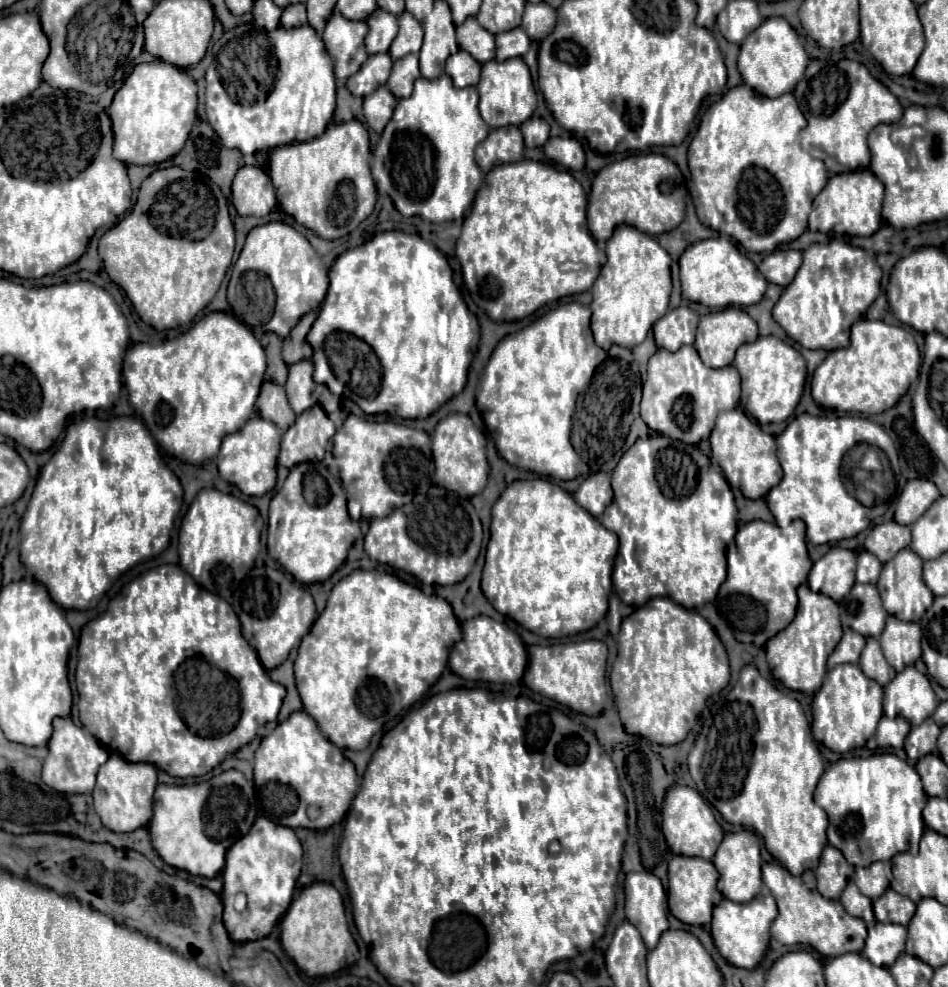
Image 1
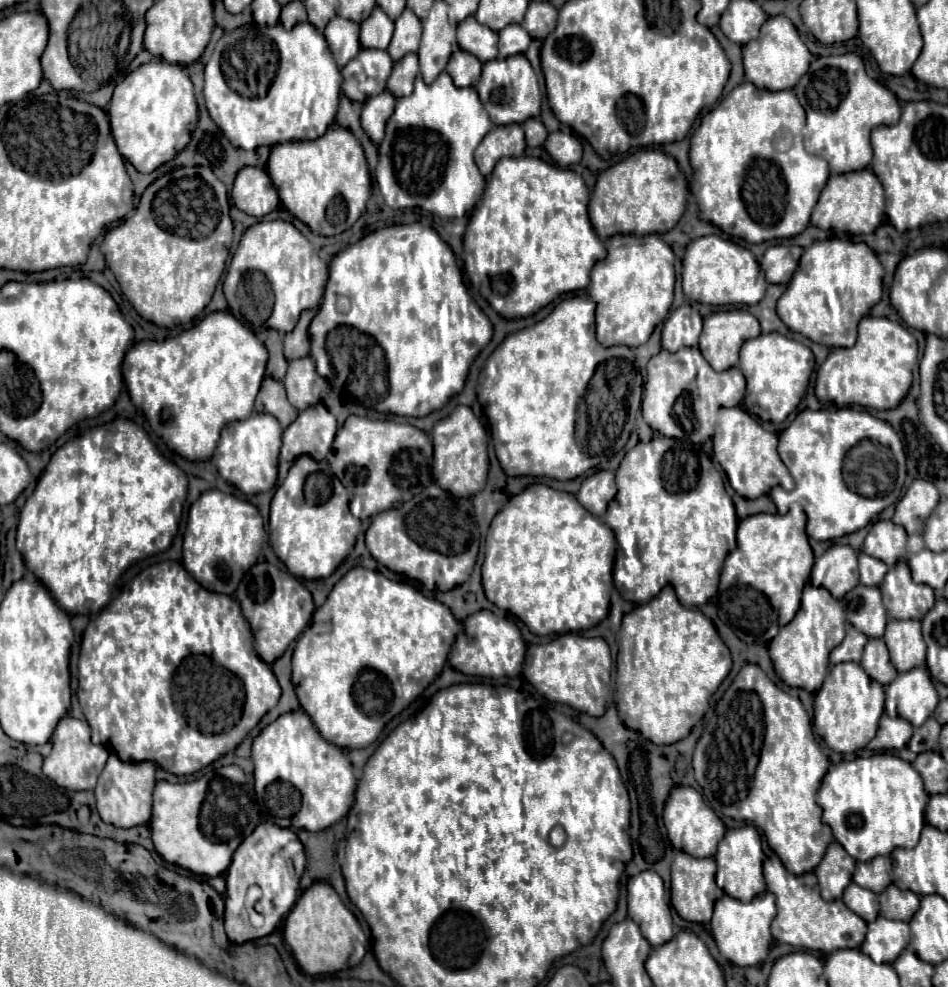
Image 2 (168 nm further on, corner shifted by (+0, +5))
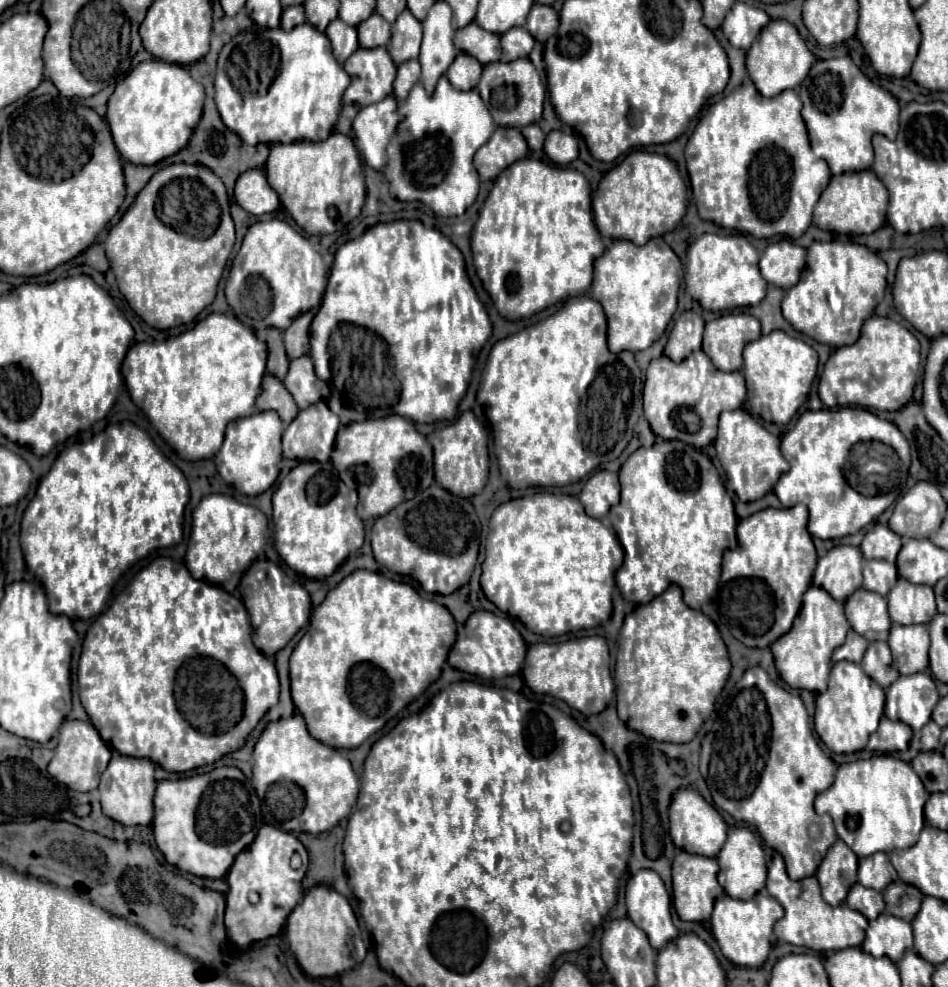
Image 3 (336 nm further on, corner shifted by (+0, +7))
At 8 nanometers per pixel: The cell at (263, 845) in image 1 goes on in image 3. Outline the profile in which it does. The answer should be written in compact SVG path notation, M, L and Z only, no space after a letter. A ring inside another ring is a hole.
M263 825L257 831L253 843L237 855L233 867L227 873L229 891L227 891L227 911L225 911L227 937L235 945L247 947L253 941L273 937L283 929L285 919L289 917L289 911L293 911L293 907L303 897L301 879L305 875L307 863L303 863L301 869L291 869L289 859L295 851L301 857L307 857L303 843L293 833L281 831L273 825ZM251 891L257 891L261 897L261 901L257 905L251 905L247 901L247 895Z

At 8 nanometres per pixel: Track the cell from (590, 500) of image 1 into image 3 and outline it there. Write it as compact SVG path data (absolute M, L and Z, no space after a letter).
M597 471L591 475L579 493L579 501L585 507L585 513L589 517L601 519L607 515L607 511L619 503L619 481L617 473L611 471Z

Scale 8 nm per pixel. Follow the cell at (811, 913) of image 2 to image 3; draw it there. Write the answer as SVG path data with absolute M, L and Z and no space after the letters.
M775 853L773 859L769 861L767 891L785 909L785 917L779 919L773 927L773 933L777 935L779 943L801 945L801 947L809 947L809 949L815 949L815 951L839 951L839 949L857 947L857 945L863 943L867 919L859 911L849 909L845 903L839 905L839 907L831 907L829 903L825 903L815 877L791 881L786 873L783 857L779 853Z

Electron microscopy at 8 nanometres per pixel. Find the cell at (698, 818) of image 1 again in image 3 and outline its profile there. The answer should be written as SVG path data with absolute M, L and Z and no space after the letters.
M679 789L673 795L671 807L669 807L669 833L677 849L683 849L693 855L703 857L715 857L717 851L721 851L725 837L727 837L727 823L717 813L713 805L709 805L695 789Z

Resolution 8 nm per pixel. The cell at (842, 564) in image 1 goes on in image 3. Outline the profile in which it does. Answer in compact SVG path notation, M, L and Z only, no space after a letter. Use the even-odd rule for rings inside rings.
M839 545L833 547L825 557L819 559L813 585L825 589L833 599L845 601L857 587L861 587L863 555L859 547ZM819 569L823 569L819 573Z

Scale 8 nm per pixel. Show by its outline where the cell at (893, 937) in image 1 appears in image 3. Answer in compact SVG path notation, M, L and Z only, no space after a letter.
M881 913L877 919L869 921L861 947L873 957L889 957L893 963L897 963L903 953L913 947L911 925L903 919Z

